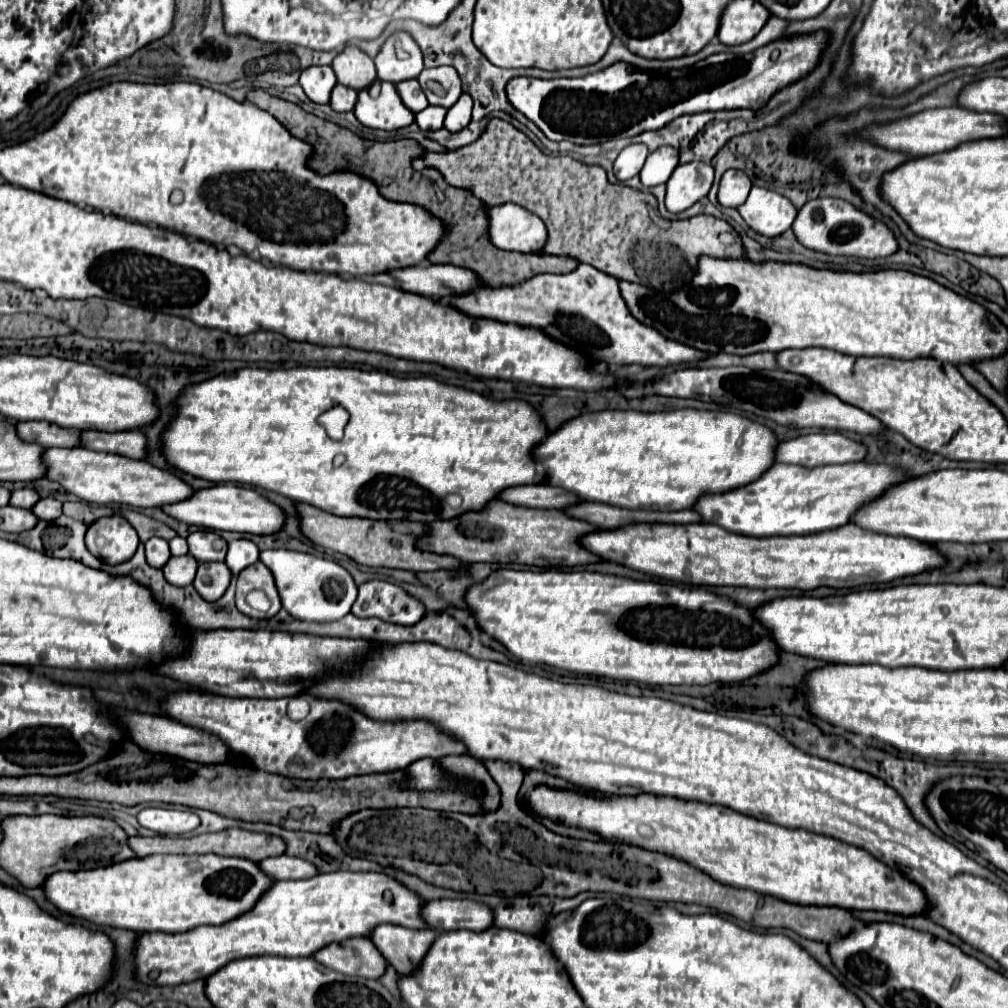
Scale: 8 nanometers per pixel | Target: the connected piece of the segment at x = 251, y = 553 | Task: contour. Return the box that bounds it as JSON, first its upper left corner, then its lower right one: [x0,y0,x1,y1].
[224,539,258,575]

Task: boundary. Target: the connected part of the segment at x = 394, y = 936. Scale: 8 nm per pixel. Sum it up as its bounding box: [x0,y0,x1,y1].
[368,923,436,973]

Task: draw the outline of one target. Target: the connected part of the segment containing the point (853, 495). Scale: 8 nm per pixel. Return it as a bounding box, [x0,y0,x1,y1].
[692,463,908,535]

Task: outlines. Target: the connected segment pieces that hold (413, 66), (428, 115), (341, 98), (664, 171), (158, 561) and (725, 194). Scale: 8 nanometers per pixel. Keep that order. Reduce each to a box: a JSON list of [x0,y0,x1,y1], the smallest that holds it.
[[374,39,424,83],[416,107,446,131],[330,85,358,113],[640,147,678,187],[146,537,170,567],[718,169,752,207]]

